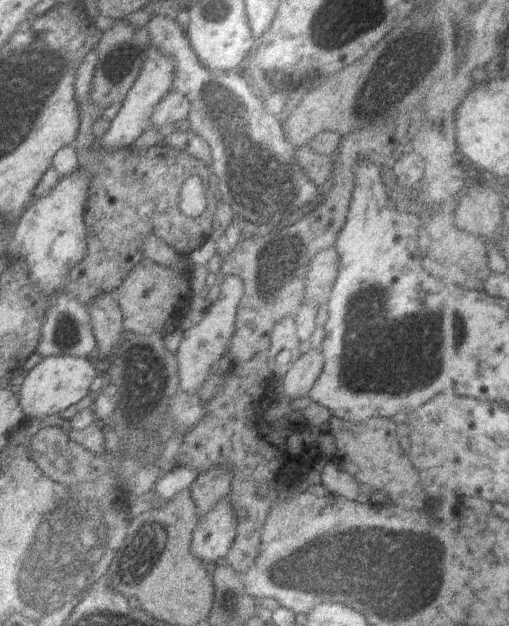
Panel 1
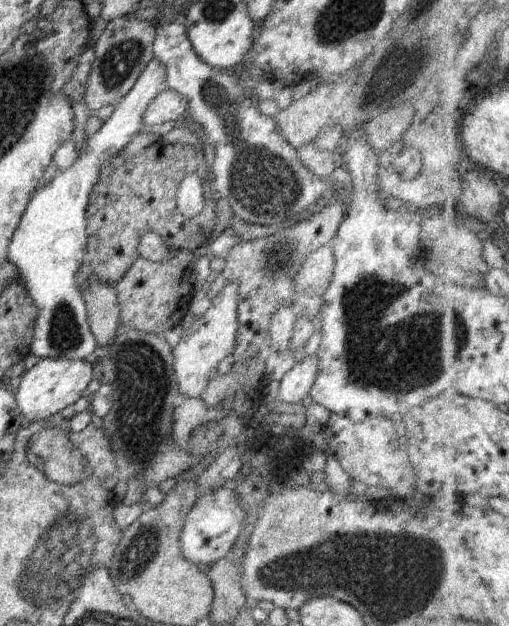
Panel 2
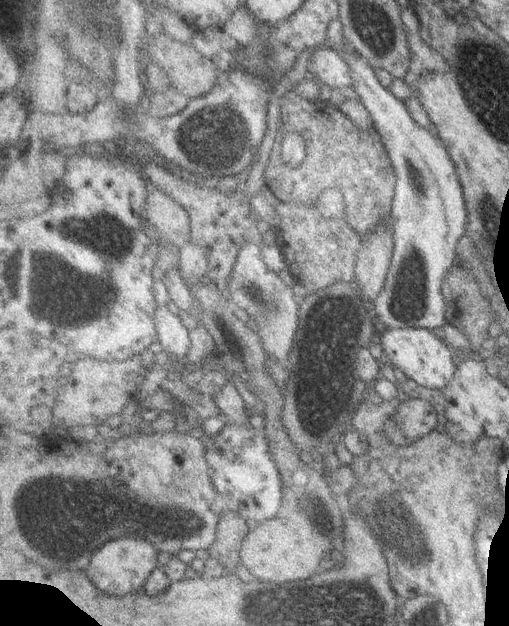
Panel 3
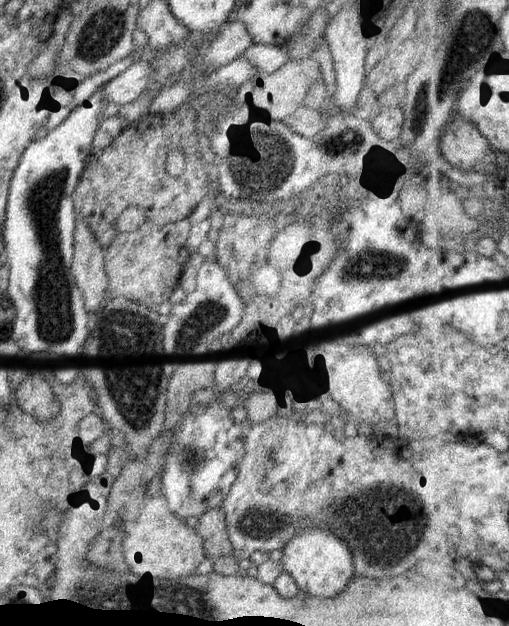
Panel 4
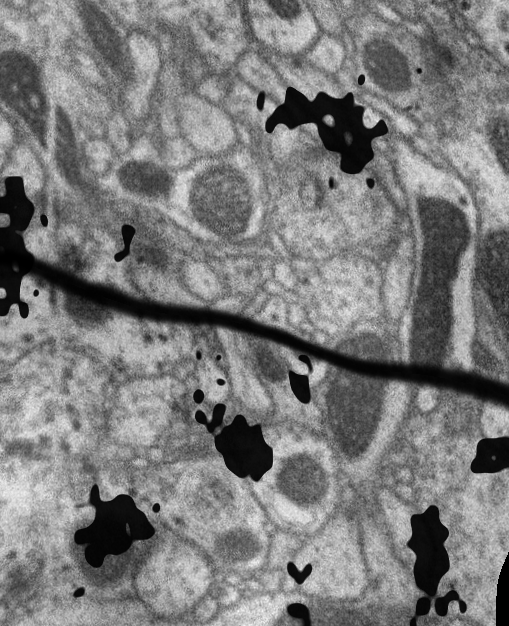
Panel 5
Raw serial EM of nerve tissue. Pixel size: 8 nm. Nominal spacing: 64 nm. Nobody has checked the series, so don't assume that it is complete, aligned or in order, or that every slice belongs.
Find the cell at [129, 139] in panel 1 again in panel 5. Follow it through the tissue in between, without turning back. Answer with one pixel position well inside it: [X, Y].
[435, 339]

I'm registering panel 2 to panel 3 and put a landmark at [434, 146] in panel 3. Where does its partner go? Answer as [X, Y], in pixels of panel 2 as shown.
[49, 179]

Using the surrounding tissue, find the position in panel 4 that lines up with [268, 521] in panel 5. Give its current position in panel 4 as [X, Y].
[224, 499]

